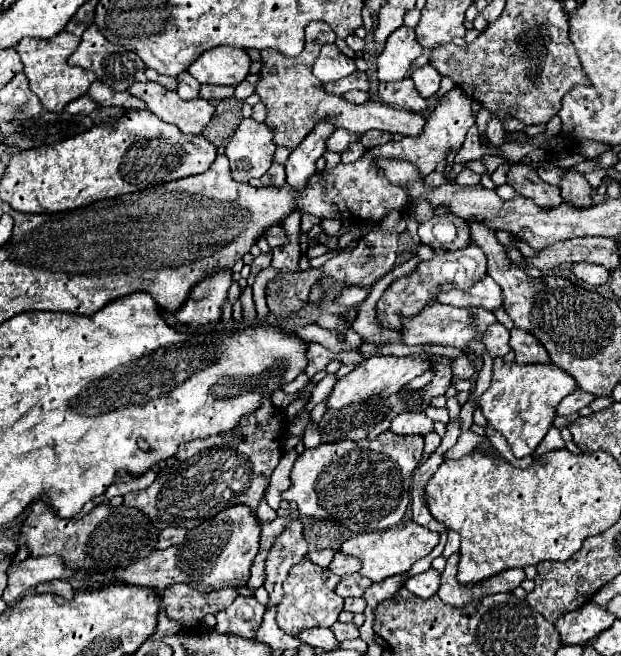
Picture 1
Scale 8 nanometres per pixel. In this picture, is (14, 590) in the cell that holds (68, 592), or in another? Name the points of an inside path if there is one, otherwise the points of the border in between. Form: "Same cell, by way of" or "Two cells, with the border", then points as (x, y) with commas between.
Two cells, with the border (34, 592), (38, 584), (46, 583), (47, 581), (53, 579), (72, 581)

